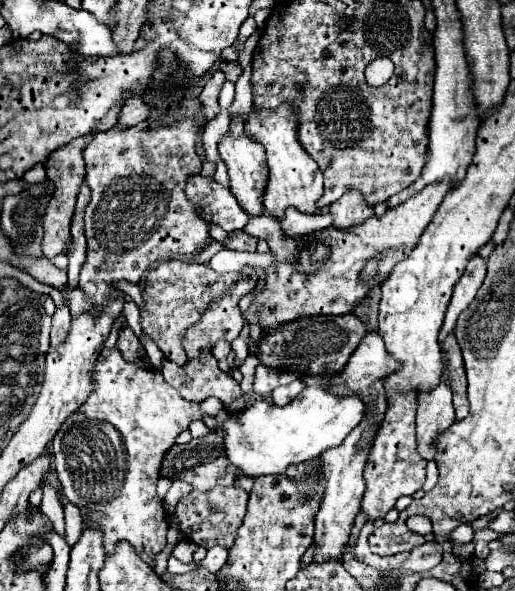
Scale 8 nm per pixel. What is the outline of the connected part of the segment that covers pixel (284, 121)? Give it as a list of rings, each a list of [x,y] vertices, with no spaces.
[[[282,104],[282,108],[278,108],[272,114],[266,110],[260,110],[260,112],[252,110],[248,122],[244,124],[244,134],[254,138],[266,150],[266,160],[270,168],[270,180],[264,196],[266,212],[278,220],[284,218],[284,212],[288,208],[296,208],[302,214],[320,214],[320,208],[316,206],[316,202],[320,200],[324,190],[322,172],[318,164],[310,158],[310,154],[298,144],[294,108],[290,108],[290,104]]]

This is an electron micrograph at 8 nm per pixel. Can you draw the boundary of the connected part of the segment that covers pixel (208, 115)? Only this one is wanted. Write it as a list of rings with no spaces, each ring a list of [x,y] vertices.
[[[214,72],[214,76],[206,82],[206,86],[204,86],[202,92],[200,92],[198,102],[200,102],[200,106],[202,106],[200,112],[202,112],[202,116],[204,116],[206,122],[212,120],[212,118],[216,118],[216,116],[220,114],[218,94],[220,94],[222,84],[224,84],[224,74],[222,74],[222,72]]]

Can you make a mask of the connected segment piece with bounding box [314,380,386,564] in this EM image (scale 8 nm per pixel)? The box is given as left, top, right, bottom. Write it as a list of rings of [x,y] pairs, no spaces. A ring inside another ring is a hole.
[[[376,380],[370,388],[370,390],[378,390],[378,400],[376,404],[370,402],[370,394],[360,394],[362,400],[368,404],[368,412],[362,420],[362,424],[358,424],[346,438],[340,446],[336,448],[330,448],[322,454],[322,470],[324,470],[324,476],[326,476],[326,494],[324,494],[324,500],[320,504],[320,510],[316,514],[316,532],[314,532],[314,544],[316,544],[316,552],[314,552],[314,562],[320,564],[320,562],[326,562],[326,560],[342,560],[344,556],[344,548],[350,540],[350,532],[352,532],[352,526],[354,526],[354,518],[356,514],[360,512],[360,502],[362,502],[362,496],[364,496],[364,480],[362,480],[362,470],[366,466],[366,460],[368,460],[368,450],[356,450],[356,442],[360,440],[362,432],[370,426],[378,426],[384,418],[384,412],[386,412],[386,400],[384,400],[384,386],[382,386],[382,380]]]

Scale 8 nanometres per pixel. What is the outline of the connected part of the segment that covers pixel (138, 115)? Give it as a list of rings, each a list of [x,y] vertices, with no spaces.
[[[130,96],[124,102],[124,108],[120,112],[120,118],[118,118],[116,126],[120,126],[120,128],[136,126],[136,124],[140,124],[140,122],[144,122],[148,118],[148,112],[150,112],[150,108],[142,102],[140,96]]]

